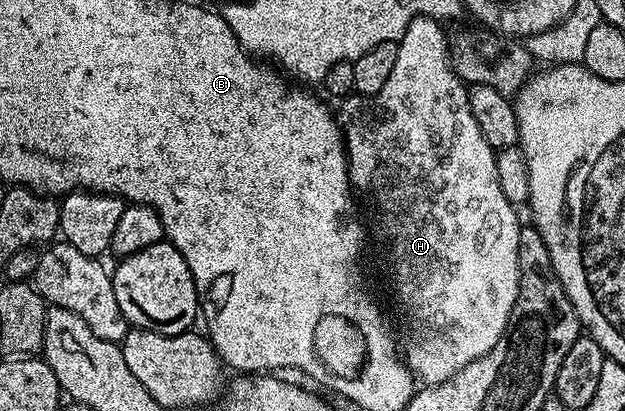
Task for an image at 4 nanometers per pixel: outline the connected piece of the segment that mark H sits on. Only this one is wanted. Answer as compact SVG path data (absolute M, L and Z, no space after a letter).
M414 16L405 34L400 37L398 60L394 60L394 69L390 71L390 77L386 79L382 92L371 96L349 96L339 103L340 114L338 110L338 121L344 136L344 153L348 156L348 180L352 183L353 191L357 195L364 194L365 200L376 213L376 242L384 249L388 278L392 281L404 314L407 330L406 340L402 342L402 357L413 375L419 381L420 378L424 381L421 383L425 387L448 382L458 371L466 368L466 364L486 356L486 352L494 348L509 322L520 287L518 232L522 224L516 218L516 207L510 204L510 200L506 200L506 192L502 192L502 184L498 184L496 151L492 149L486 136L482 136L478 120L474 120L474 112L470 112L469 87L454 72L452 55L448 53L449 35L444 34L443 28L445 27L433 18Z

